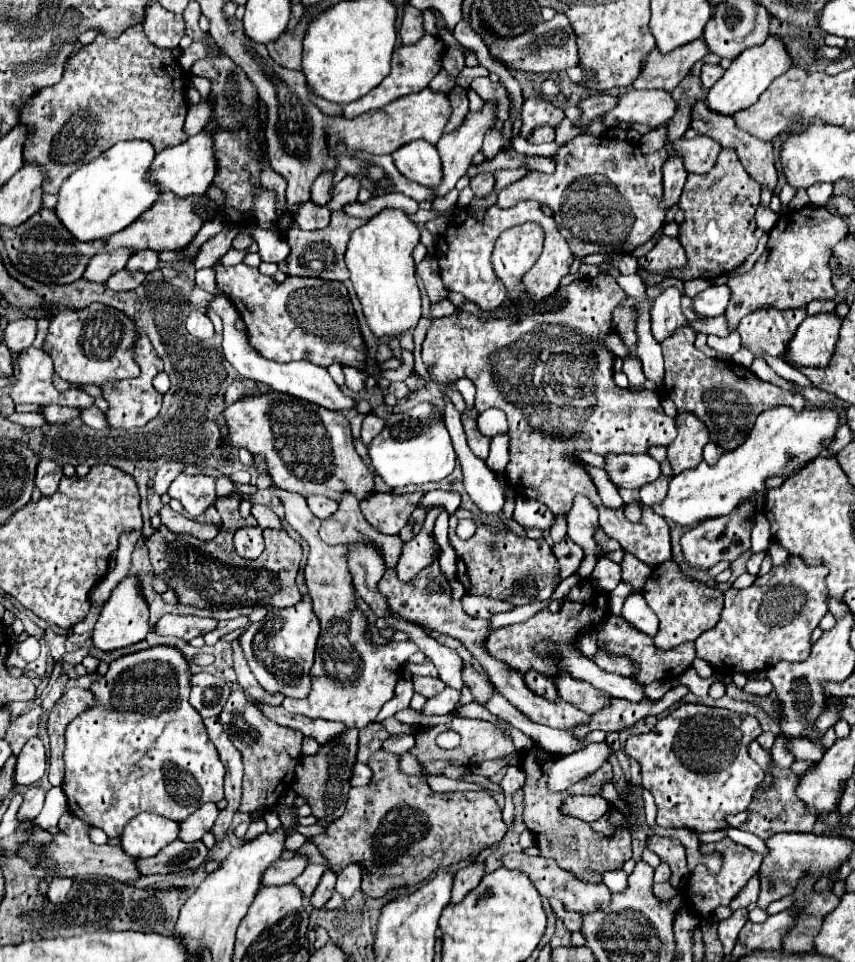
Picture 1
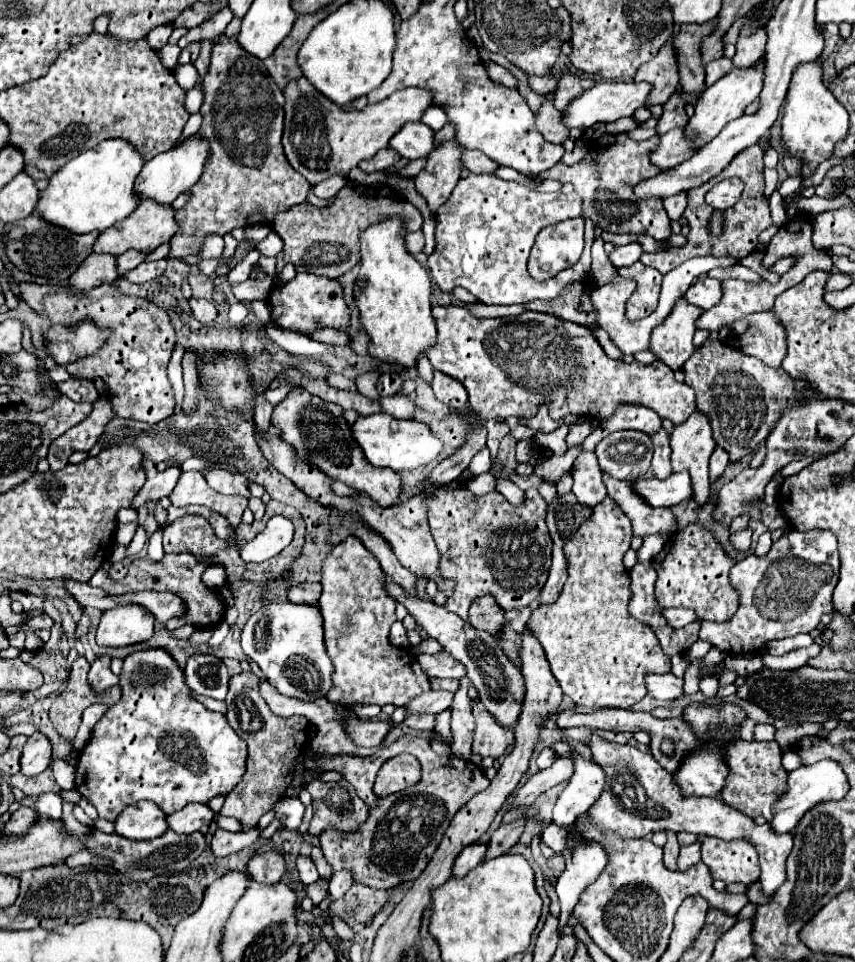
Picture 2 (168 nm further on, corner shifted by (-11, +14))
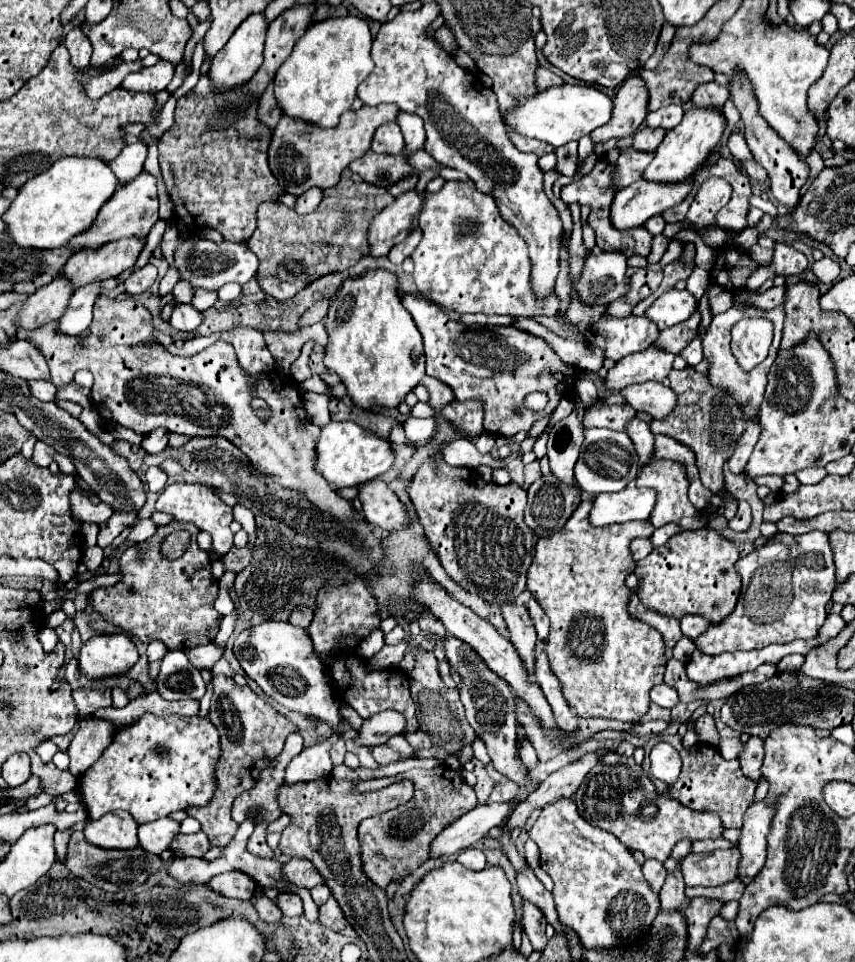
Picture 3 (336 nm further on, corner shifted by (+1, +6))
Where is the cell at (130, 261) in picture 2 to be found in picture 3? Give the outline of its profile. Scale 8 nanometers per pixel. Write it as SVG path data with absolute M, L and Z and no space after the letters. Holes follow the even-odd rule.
M93 281L75 291L75 295L69 301L67 313L63 313L63 317L59 319L63 333L81 335L91 325L93 303L99 293L101 293L101 281Z

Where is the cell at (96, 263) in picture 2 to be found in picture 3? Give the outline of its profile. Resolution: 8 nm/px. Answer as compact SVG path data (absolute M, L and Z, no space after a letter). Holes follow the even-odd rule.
M55 277L55 281L35 291L35 295L29 295L25 307L19 313L17 327L35 329L39 325L45 325L47 321L59 319L67 311L67 303L73 293L75 289L71 287L71 281L67 277Z

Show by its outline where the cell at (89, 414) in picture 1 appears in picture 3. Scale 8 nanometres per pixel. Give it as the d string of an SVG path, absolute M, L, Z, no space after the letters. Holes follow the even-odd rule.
M31 381L29 389L39 401L55 401L57 387L51 385L51 381Z

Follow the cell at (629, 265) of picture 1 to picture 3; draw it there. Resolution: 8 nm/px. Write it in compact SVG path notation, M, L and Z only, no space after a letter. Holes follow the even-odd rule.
M605 251L601 255L589 255L583 275L579 279L579 295L587 303L615 301L627 291L625 285L627 257L619 251Z

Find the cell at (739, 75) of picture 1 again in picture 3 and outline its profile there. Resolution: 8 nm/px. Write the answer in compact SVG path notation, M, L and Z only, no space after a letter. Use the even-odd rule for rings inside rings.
M691 107L685 111L683 121L667 131L665 139L655 151L655 159L643 173L645 179L649 181L663 181L663 183L675 183L675 181L685 181L689 179L705 161L705 157L711 153L711 149L721 141L723 131L727 127L727 119L719 109L715 107Z

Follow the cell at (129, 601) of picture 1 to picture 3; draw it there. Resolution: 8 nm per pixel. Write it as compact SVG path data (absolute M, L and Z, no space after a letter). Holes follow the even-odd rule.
M105 633L91 637L79 653L79 669L91 677L125 673L139 659L135 643L125 633Z

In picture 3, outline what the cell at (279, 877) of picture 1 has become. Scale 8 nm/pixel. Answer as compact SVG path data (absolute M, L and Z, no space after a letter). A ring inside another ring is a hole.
M227 871L209 881L209 887L235 899L251 899L255 895L255 881L241 871Z

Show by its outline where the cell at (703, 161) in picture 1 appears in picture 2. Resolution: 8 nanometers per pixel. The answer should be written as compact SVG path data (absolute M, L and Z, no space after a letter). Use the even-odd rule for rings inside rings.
M673 129L659 137L659 145L651 153L651 163L657 165L661 171L675 167L695 153L695 149L691 149L691 141L683 137L683 131L685 129Z

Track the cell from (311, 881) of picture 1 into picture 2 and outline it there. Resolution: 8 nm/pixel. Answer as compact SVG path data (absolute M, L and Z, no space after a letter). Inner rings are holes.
M297 857L297 871L299 871L299 877L301 877L301 883L315 883L319 879L319 873L315 869L315 863L311 861L311 857Z

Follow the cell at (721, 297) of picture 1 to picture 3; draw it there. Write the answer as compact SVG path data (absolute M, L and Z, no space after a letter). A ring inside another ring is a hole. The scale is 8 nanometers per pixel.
M671 289L657 297L653 305L647 309L647 317L659 325L659 329L667 329L681 321L687 321L697 311L697 299L687 289Z

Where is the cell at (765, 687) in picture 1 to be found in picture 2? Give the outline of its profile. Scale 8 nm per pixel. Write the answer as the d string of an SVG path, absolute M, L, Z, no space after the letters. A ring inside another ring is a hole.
M813 643L811 647L807 649L795 649L795 651L789 651L781 657L763 657L767 669L797 669L801 665L805 665L811 657L815 657L817 653L821 651L821 647L817 643Z

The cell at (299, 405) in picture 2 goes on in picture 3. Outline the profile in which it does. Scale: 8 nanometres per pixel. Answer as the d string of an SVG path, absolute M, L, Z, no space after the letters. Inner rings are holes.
M381 479L367 481L363 485L357 485L357 491L359 501L363 503L363 515L367 523L379 525L387 531L401 529L405 525L407 509L385 481Z

